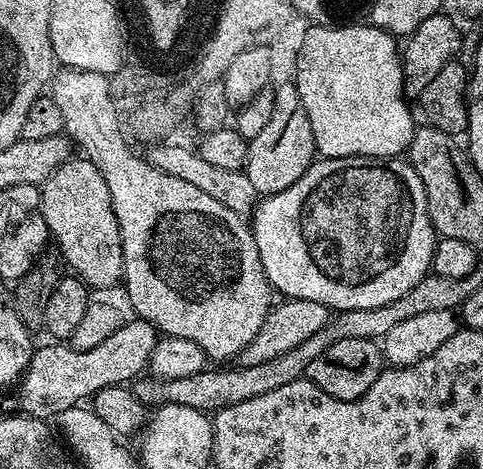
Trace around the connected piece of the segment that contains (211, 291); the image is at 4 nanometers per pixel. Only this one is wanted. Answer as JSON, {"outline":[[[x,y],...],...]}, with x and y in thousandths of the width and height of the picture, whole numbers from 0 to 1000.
{"outline":[[[133,145],[110,164],[104,205],[128,239],[130,284],[155,309],[159,303],[174,311],[172,326],[207,360],[219,401],[228,401],[228,426],[253,503],[253,610],[265,616],[271,667],[323,697],[333,714],[402,725],[402,733],[418,742],[424,765],[439,770],[441,763],[447,770],[441,774],[470,774],[464,772],[470,763],[495,765],[526,716],[534,716],[534,699],[542,699],[559,659],[555,593],[534,546],[520,480],[451,426],[427,418],[427,409],[402,401],[402,392],[335,367],[304,335],[290,330],[288,337],[263,301],[242,292],[234,275],[238,209],[226,168],[226,160],[203,154]]]}

